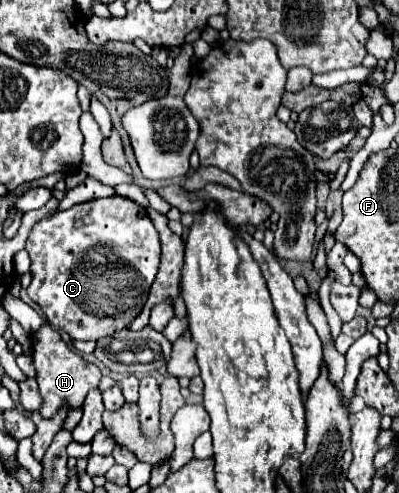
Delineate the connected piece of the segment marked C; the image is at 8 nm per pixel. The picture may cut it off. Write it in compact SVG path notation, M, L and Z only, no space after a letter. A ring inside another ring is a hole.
M123 196L83 202L65 212L39 220L29 232L25 250L31 258L31 284L27 288L29 298L39 304L55 330L65 330L75 340L97 340L127 328L147 302L161 256L159 234L153 228L147 210ZM91 250L99 250L105 256L93 260Z

